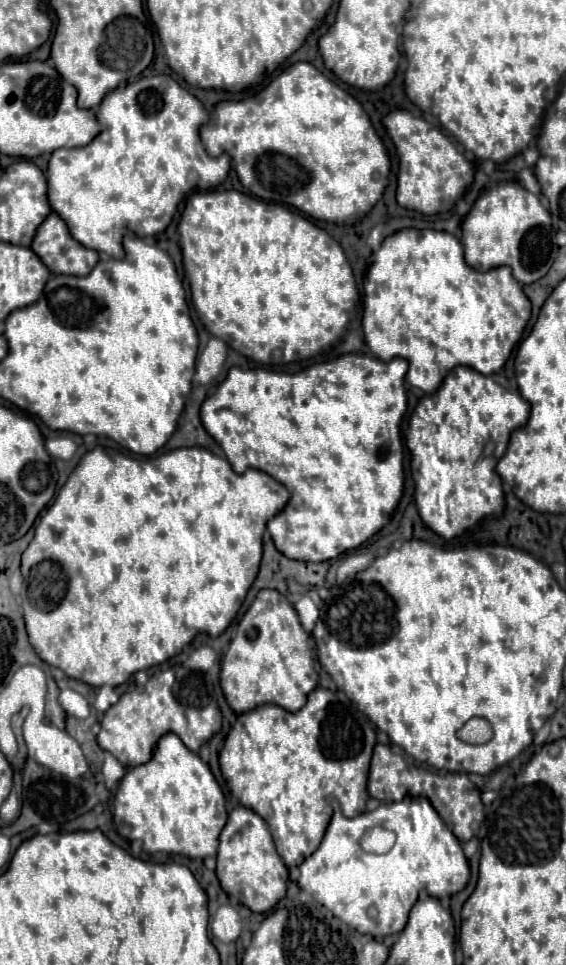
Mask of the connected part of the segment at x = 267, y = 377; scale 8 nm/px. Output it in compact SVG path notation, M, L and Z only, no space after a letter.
M341 355L333 361L327 363L315 363L299 373L277 373L277 371L265 371L265 369L239 369L233 367L227 375L227 379L217 387L217 391L205 399L205 403L201 405L201 421L203 427L209 431L209 435L221 445L221 449L225 451L231 467L237 473L243 473L247 469L259 469L265 471L267 475L271 475L275 481L279 481L281 485L287 487L287 491L291 493L289 505L275 515L269 523L267 529L273 537L275 547L289 559L295 561L309 561L309 563L321 563L321 561L329 561L335 559L343 553L347 553L349 549L355 549L359 545L363 545L367 539L371 539L375 533L379 533L385 525L389 525L393 513L399 507L399 501L405 493L405 469L403 469L403 439L401 439L401 423L403 417L407 413L407 391L405 391L405 375L407 375L409 363L405 359L393 359L389 363L369 357L369 355Z

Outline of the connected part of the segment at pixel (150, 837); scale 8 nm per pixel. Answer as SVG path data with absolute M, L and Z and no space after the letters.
M169 733L163 735L157 743L157 751L153 759L145 765L133 767L127 771L127 775L121 779L119 789L115 793L115 811L113 811L113 821L119 831L129 841L141 841L145 853L175 853L175 855L185 855L191 859L205 859L205 857L215 857L217 847L219 847L219 833L223 831L223 825L227 823L227 809L225 809L225 795L215 781L211 769L195 755L189 751L183 741Z

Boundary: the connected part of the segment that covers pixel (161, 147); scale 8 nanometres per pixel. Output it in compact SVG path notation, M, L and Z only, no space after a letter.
M169 75L139 77L125 89L107 93L97 109L97 121L103 125L103 131L85 147L53 151L47 171L47 199L51 209L69 225L73 237L89 249L115 259L123 257L123 237L129 231L139 237L163 233L183 199L197 193L199 185L203 191L217 187L229 175L231 157L221 155L213 159L201 147L199 129L211 121L211 115L197 97Z

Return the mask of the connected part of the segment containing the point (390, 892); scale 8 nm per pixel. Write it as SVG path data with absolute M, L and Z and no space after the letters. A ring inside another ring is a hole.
M405 797L399 803L389 803L387 809L383 809L383 817L347 819L335 809L319 849L303 861L299 871L299 885L305 893L315 897L315 901L327 907L345 925L363 935L371 933L373 937L401 933L419 893L427 893L435 899L451 897L463 891L471 877L461 843L425 797ZM371 821L379 821L379 827L395 833L397 839L391 851L377 855L361 849L363 835L373 829Z

